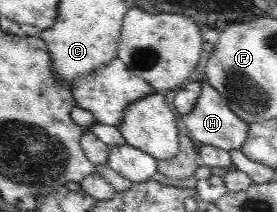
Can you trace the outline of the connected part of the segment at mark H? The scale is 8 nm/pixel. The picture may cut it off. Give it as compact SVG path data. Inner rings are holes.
M201 84L202 92L198 97L196 106L188 113L183 115L183 122L190 130L190 138L194 142L202 145L210 145L223 151L241 150L246 138L248 138L249 124L240 118L223 101L222 95L210 84Z

